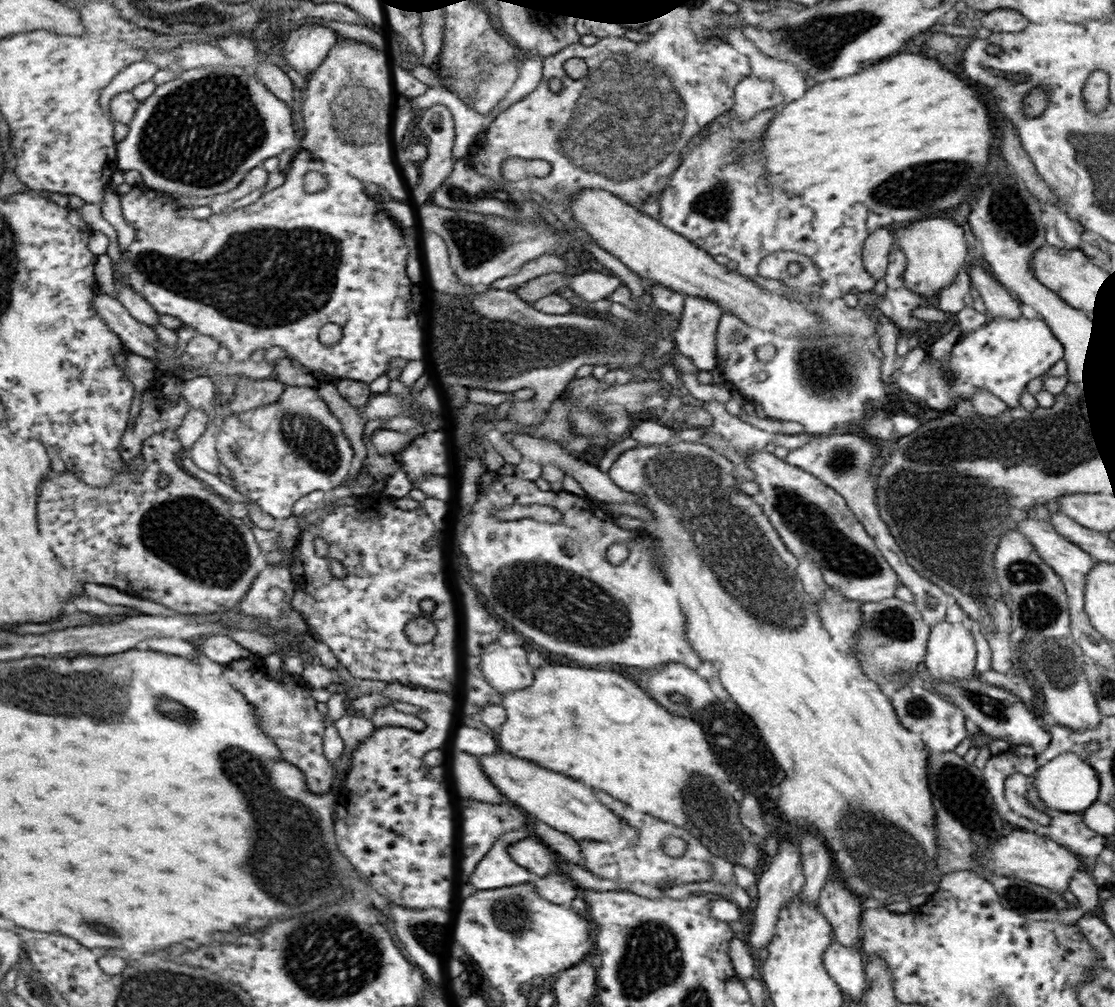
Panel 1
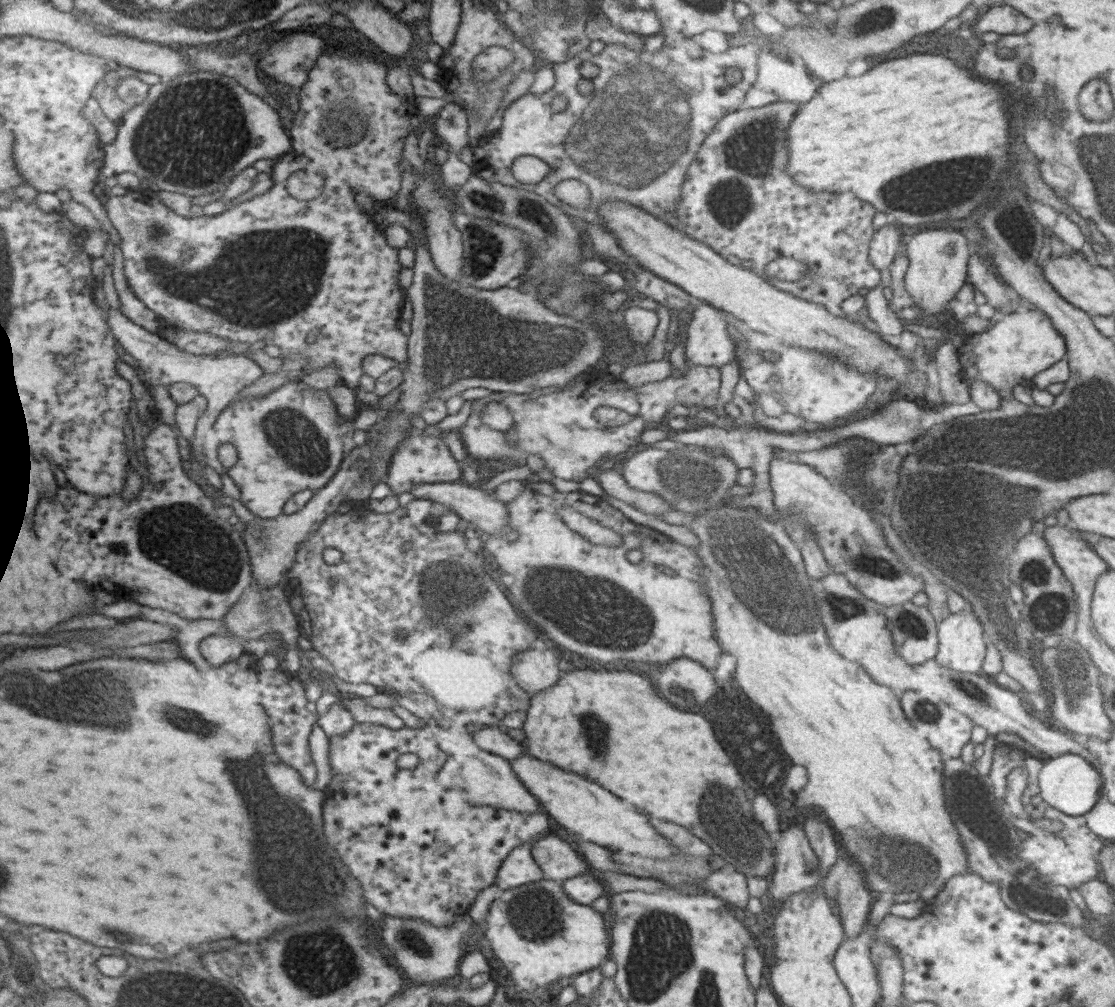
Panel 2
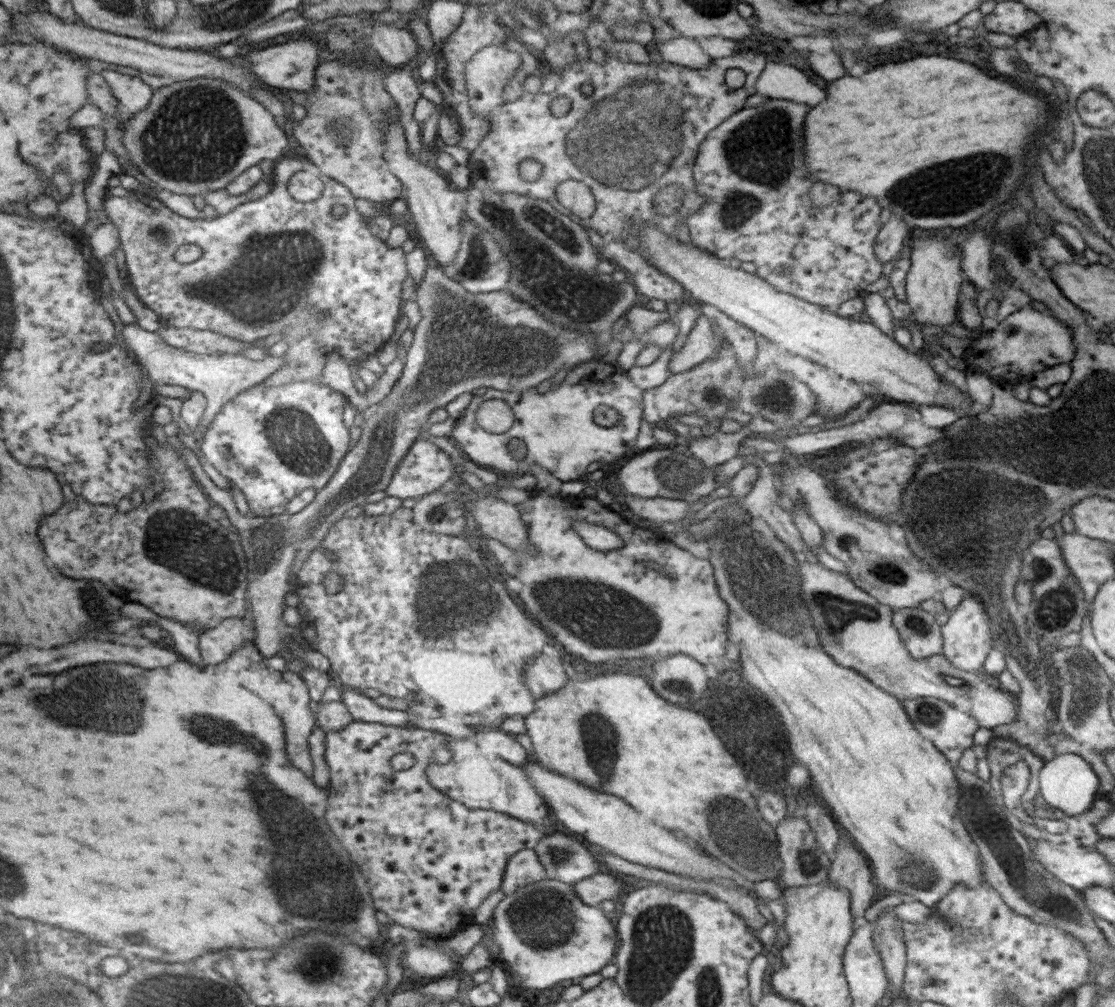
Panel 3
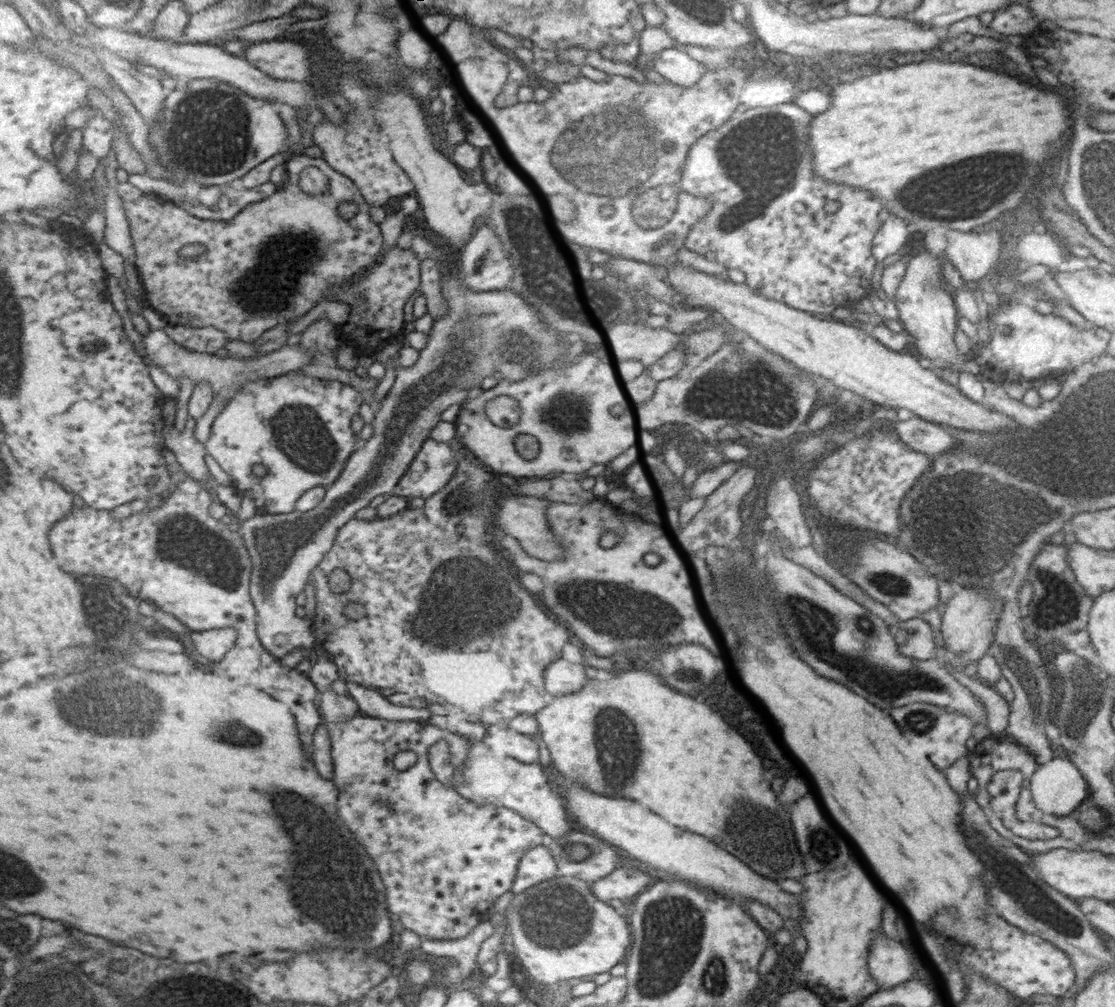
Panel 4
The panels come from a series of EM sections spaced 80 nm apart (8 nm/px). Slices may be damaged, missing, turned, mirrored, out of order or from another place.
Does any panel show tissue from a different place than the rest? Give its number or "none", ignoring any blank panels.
none

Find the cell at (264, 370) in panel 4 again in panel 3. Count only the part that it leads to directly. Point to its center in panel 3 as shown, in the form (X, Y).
(222, 378)

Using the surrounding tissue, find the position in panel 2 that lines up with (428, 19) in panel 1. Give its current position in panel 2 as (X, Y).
(442, 18)

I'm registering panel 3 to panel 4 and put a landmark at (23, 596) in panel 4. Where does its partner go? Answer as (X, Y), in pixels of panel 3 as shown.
(21, 597)

